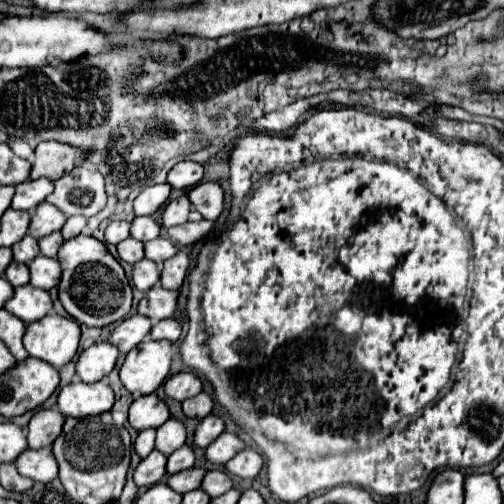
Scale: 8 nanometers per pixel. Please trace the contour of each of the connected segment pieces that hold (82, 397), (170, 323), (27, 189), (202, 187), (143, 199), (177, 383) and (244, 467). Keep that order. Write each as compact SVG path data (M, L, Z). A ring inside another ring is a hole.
M106 382L96 384L68 384L58 394L58 410L64 416L82 418L110 410L114 404L114 392Z
M168 318L168 320L160 320L152 326L150 330L150 338L152 340L168 340L168 342L176 342L182 334L182 326L180 322Z
M38 178L38 180L26 180L16 186L16 194L12 198L12 208L16 210L30 210L36 204L40 204L50 192L52 192L52 182L48 178Z
M202 182L188 190L188 200L204 220L216 220L224 208L224 192L214 182Z
M156 184L146 188L136 200L134 200L134 214L136 216L150 216L168 200L172 188L168 184Z
M174 374L164 382L164 394L178 402L194 398L200 392L202 392L202 382L194 374Z
M244 448L240 454L236 454L232 460L228 460L226 464L226 472L238 478L254 478L260 468L262 468L262 456L252 450L252 448Z

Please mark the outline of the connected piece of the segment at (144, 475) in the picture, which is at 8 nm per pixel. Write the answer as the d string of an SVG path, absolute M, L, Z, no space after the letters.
M152 450L134 470L134 482L138 488L150 488L152 484L158 484L162 476L166 474L166 456L158 450Z

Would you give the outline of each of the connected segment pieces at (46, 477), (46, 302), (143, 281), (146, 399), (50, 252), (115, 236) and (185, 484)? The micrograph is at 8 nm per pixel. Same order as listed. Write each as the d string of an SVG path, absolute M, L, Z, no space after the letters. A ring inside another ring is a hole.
M40 448L40 450L24 450L20 458L14 462L16 470L20 470L22 476L32 478L34 482L50 482L58 476L58 464L54 460L54 454L50 448Z
M26 284L14 290L12 298L4 304L4 308L10 314L18 316L24 324L30 324L36 322L36 318L42 318L44 314L52 312L52 300L46 290Z
M146 258L132 266L132 282L140 292L150 290L158 282L158 278L160 278L158 266Z
M156 394L136 398L128 410L128 422L138 432L146 430L146 428L158 428L168 418L170 418L168 408L162 400L158 400Z
M52 232L52 234L44 236L44 238L40 238L40 240L38 240L40 254L42 254L42 256L54 258L56 252L58 252L58 248L60 248L60 244L62 244L62 240L64 240L64 238L62 238L60 232Z
M110 222L104 230L104 238L108 244L118 244L120 240L130 236L130 224L128 222Z
M188 468L188 470L182 470L178 474L172 474L168 476L168 486L172 486L172 490L176 490L178 494L184 494L184 492L190 492L190 490L196 490L204 478L206 470L202 468Z

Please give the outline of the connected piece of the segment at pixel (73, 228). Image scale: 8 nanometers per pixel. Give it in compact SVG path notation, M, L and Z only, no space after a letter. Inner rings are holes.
M72 216L72 218L66 220L66 224L64 224L64 228L62 228L60 232L62 232L64 238L68 240L68 238L80 234L80 232L84 230L84 226L86 226L86 218L84 218L84 216Z

